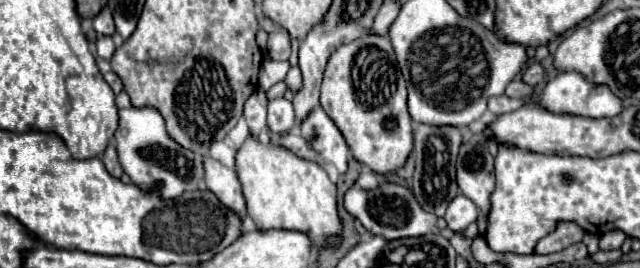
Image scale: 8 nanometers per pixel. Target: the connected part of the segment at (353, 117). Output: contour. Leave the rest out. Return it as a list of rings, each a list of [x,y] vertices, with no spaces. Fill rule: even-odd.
[[[366,34],[354,42],[336,48],[324,72],[320,104],[344,134],[352,150],[352,156],[358,162],[366,164],[372,172],[388,174],[400,170],[406,164],[406,158],[412,152],[412,118],[408,118],[408,108],[406,108],[406,82],[400,74],[396,54],[392,50],[388,36]]]

